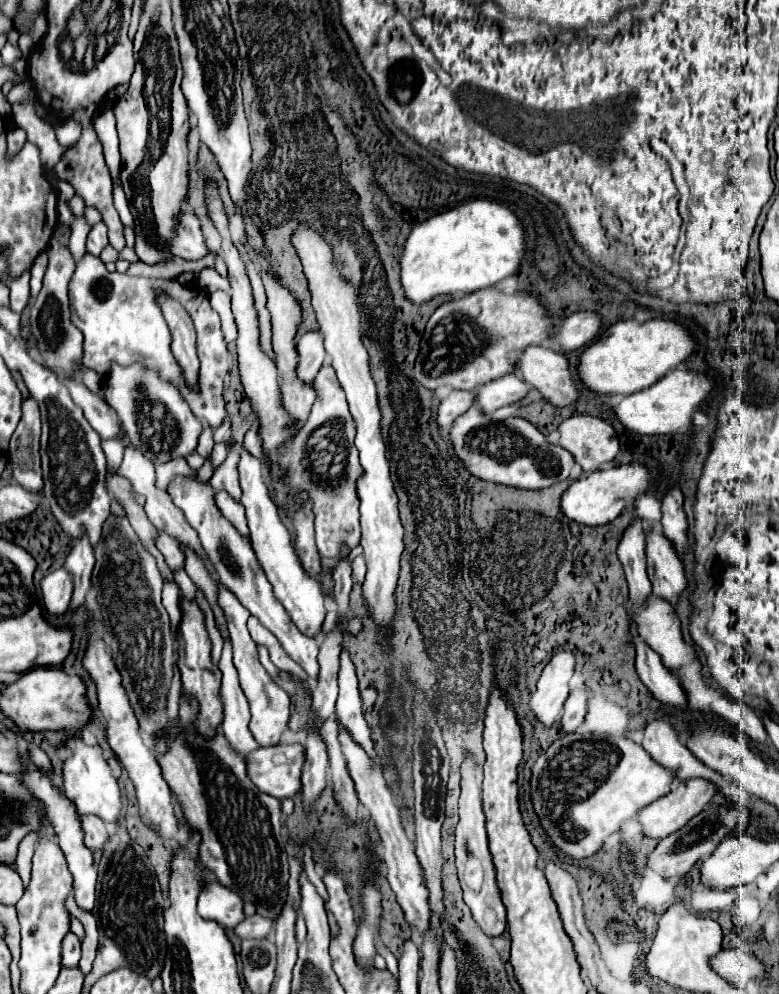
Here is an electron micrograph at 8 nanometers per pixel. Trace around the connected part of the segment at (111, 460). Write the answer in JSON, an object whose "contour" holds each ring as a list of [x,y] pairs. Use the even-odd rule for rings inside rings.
{"contour":[[[102,440],[102,448],[104,448],[106,460],[108,460],[108,468],[116,470],[122,462],[122,456],[124,456],[122,442],[120,440]]]}

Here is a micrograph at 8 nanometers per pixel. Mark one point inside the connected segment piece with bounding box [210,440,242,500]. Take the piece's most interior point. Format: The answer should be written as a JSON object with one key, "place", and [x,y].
{"place":[226,477]}

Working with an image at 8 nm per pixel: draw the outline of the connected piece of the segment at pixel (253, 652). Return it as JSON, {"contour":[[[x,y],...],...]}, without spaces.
{"contour":[[[220,584],[220,606],[224,606],[226,618],[228,618],[228,628],[230,628],[230,638],[232,638],[232,648],[234,648],[234,666],[240,674],[240,686],[248,698],[250,712],[252,712],[252,734],[260,746],[276,746],[280,744],[282,732],[288,728],[288,718],[290,718],[290,698],[288,694],[268,676],[264,666],[258,660],[258,646],[252,640],[246,622],[248,622],[248,610],[238,602],[238,598],[228,592]]]}

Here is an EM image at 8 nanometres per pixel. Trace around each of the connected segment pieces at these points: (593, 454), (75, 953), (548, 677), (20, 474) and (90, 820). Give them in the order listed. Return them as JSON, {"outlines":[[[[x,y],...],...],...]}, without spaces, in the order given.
{"outlines":[[[[578,414],[564,420],[560,426],[560,446],[564,446],[584,472],[600,470],[620,452],[616,430],[602,418]]],[[[70,932],[68,938],[64,938],[62,946],[62,966],[78,966],[80,960],[80,940]]],[[[562,650],[546,664],[538,680],[536,692],[530,698],[530,710],[546,726],[552,726],[564,712],[564,702],[570,694],[568,684],[574,676],[574,664],[574,654],[570,650]]],[[[28,396],[22,404],[22,418],[18,428],[12,434],[10,442],[10,462],[12,462],[12,478],[26,490],[42,488],[42,470],[40,470],[40,410],[38,402]]],[[[80,816],[82,818],[82,826],[86,832],[86,846],[94,848],[94,850],[102,850],[104,844],[108,842],[108,828],[104,822],[100,822],[100,818],[96,816]]]]}

